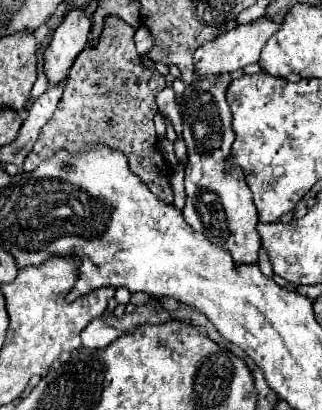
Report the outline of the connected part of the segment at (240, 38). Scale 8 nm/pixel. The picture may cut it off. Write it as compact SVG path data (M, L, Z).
M256 19L248 25L240 25L234 27L232 31L216 37L214 41L204 43L196 53L194 53L194 67L196 67L196 81L200 79L208 79L214 75L222 75L222 73L232 73L236 69L242 69L248 63L258 63L260 59L260 51L264 47L264 43L272 37L272 33L276 33L276 23L272 23L270 19Z

